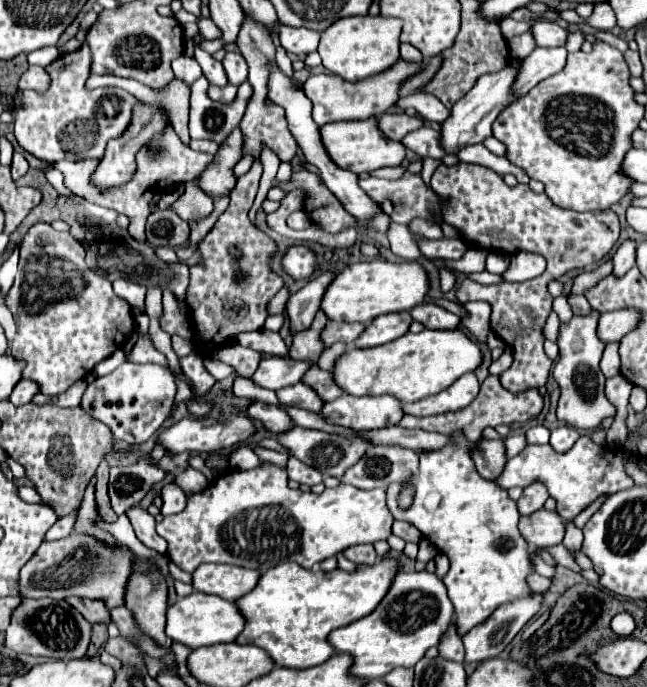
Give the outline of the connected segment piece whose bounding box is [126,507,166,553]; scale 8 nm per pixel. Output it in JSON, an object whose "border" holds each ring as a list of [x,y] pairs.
{"border":[[[132,507],[132,509],[126,511],[126,515],[130,519],[136,537],[146,547],[156,549],[158,553],[166,553],[166,543],[164,543],[164,539],[156,532],[156,520],[150,513],[146,513],[146,509]]]}

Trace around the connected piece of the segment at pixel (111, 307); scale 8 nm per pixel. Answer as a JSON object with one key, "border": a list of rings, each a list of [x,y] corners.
{"border":[[[36,223],[20,243],[16,281],[4,301],[18,325],[18,333],[12,341],[10,353],[26,361],[22,377],[40,383],[40,391],[48,395],[58,395],[78,379],[84,379],[102,359],[124,347],[134,329],[132,307],[128,307],[128,303],[124,303],[124,299],[114,293],[110,281],[102,279],[86,267],[84,255],[86,249],[82,241],[78,241],[70,233],[56,231],[50,223]]]}

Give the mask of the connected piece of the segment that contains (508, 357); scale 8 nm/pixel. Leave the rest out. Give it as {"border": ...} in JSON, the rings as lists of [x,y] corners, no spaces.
{"border":[[[508,347],[506,351],[499,357],[499,359],[492,362],[489,367],[489,373],[499,376],[512,365],[513,360],[512,350]]]}

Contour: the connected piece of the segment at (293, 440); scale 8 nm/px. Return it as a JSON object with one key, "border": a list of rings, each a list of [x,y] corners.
{"border":[[[294,425],[292,431],[284,433],[278,437],[278,443],[288,449],[290,457],[296,457],[298,461],[318,469],[322,475],[330,475],[330,477],[342,477],[344,471],[348,467],[352,467],[354,463],[358,463],[358,459],[366,453],[366,449],[370,447],[364,439],[344,439],[340,435],[332,435],[332,433],[322,433],[322,431],[314,431],[314,429],[304,429]]]}

